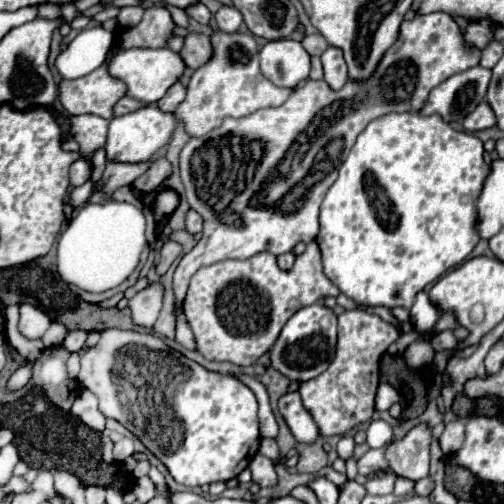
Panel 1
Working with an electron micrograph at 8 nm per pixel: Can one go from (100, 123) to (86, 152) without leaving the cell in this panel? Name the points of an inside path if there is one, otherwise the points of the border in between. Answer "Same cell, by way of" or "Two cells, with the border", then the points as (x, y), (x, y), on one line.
Same cell, by way of (88, 137)

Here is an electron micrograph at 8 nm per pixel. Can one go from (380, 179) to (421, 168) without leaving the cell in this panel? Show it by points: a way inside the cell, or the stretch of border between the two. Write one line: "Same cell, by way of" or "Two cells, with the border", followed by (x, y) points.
Same cell, by way of (406, 170), (421, 170)

